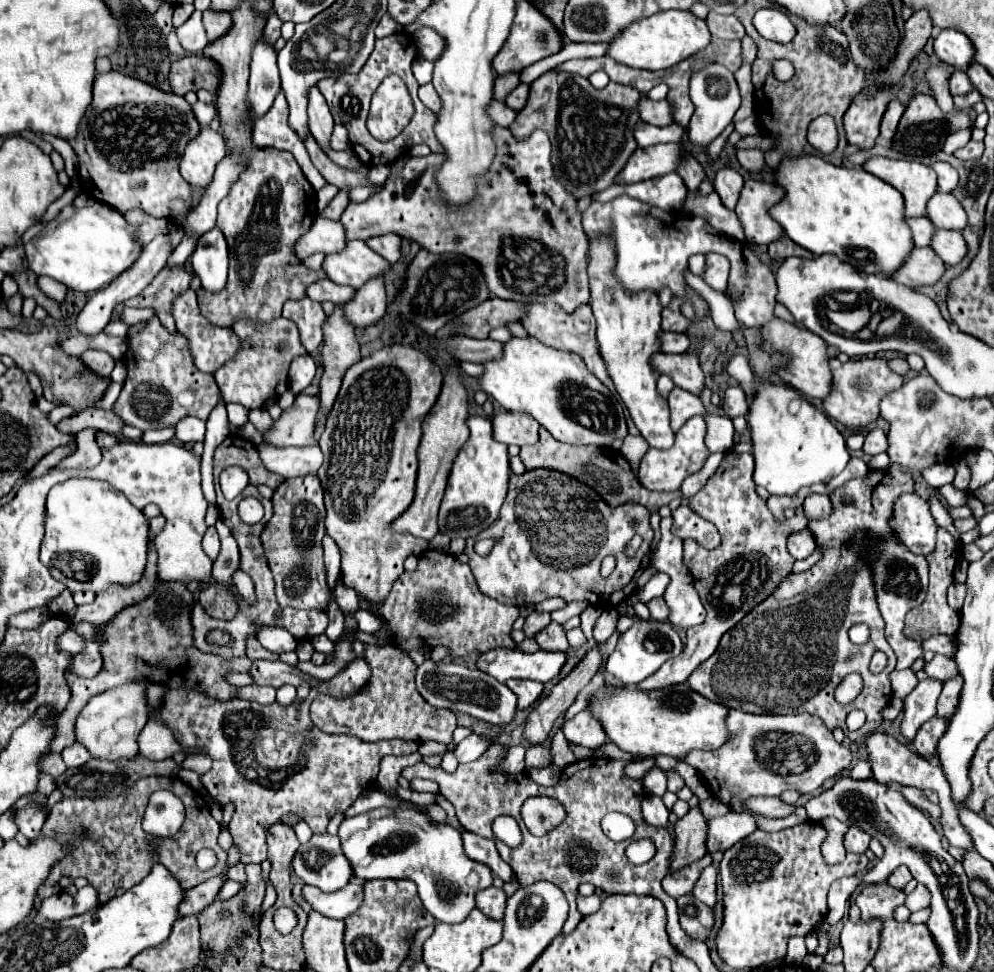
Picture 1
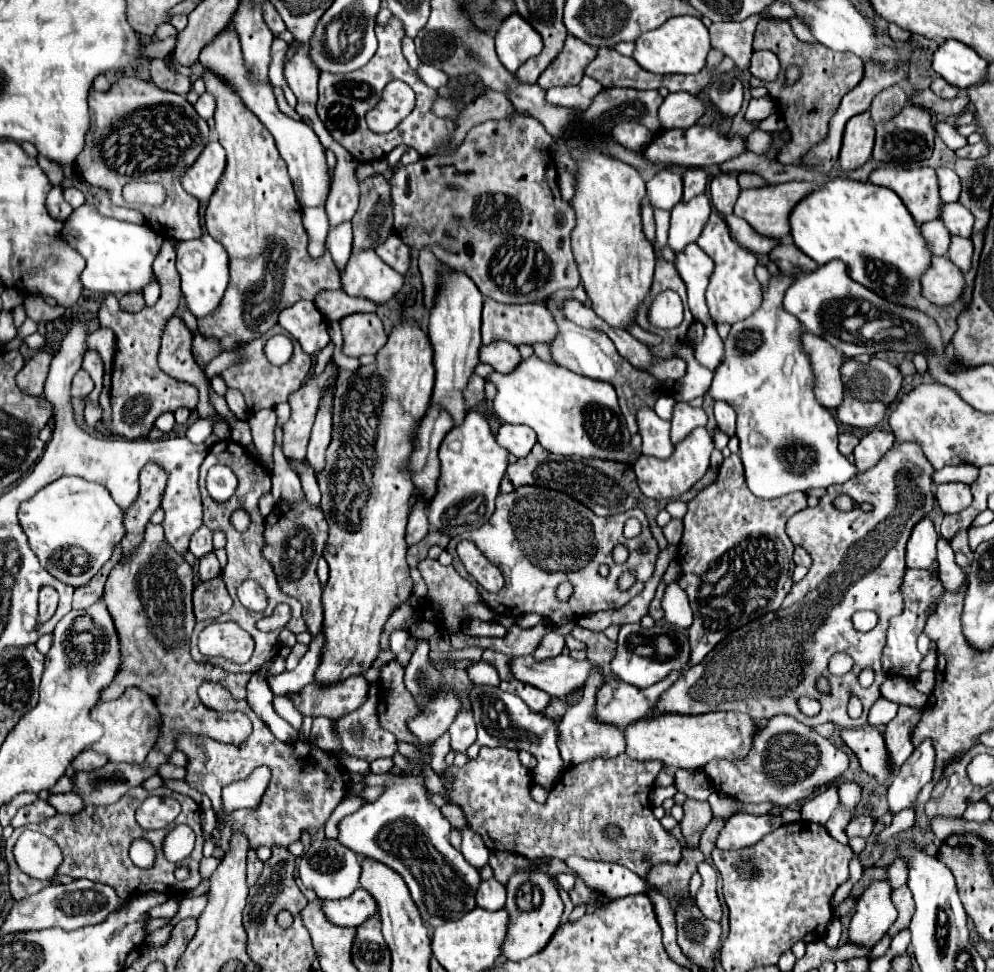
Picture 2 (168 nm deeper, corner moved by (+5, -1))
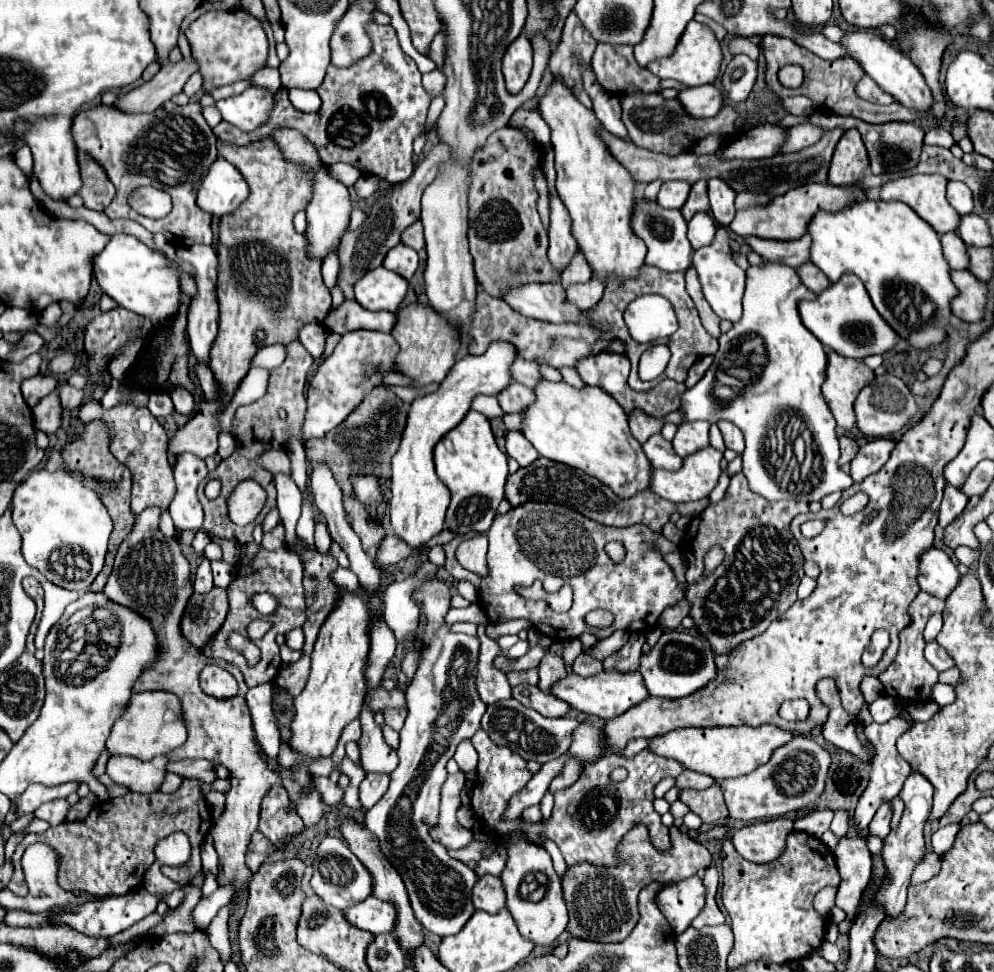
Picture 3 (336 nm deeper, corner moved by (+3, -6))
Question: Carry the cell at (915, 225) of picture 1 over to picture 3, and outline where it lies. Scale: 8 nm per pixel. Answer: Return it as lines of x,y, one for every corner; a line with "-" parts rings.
946,233
940,237
940,241
942,241
944,255
946,255
950,267
966,271
968,269
968,253
966,253
966,243
960,239
960,235

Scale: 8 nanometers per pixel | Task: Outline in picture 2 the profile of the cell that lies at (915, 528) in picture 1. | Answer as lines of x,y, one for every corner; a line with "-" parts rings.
930,518
920,520
914,526
906,546
908,568
930,568
930,564
936,560
936,540
938,534
934,530
934,522

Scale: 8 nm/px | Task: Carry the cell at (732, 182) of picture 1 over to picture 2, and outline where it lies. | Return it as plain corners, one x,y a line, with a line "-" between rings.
718,174
710,182
712,204
720,214
732,214
734,202
740,194
740,186
734,174

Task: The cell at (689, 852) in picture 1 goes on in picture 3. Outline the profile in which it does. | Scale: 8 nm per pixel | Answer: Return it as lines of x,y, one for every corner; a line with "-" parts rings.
718,783
710,785
708,789
694,791
694,789
684,789
680,793
680,801
684,801
692,813
700,815
706,825
714,825
716,821
728,819
728,807
724,803
724,791
720,789

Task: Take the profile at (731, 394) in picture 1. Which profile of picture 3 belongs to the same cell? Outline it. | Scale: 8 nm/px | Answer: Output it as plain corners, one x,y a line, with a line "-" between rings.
718,421
718,427
720,427
720,431
722,431
722,437
724,437
726,447
742,453
742,451
744,451
742,431
740,431
736,425
732,425
730,421

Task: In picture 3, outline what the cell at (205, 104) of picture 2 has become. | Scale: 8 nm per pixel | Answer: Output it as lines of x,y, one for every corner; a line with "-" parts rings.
250,87
242,95
218,101
216,107
220,109
224,121
236,125
242,131
252,131
268,123
274,103
274,91
268,91
264,87

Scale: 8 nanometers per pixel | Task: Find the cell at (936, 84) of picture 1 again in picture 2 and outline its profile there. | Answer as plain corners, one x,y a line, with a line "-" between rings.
944,120
936,122
936,132
938,132
938,136
942,138
942,142
944,142
950,150
958,150
958,148
962,148
962,146
968,144
966,136
962,136
962,134
956,130
954,124
948,124
948,122
944,122

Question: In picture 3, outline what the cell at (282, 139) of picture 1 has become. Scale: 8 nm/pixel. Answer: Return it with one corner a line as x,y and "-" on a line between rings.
368,23
368,35
372,51
364,61
348,69
328,67
318,95
322,105
316,113
304,115
294,109
288,91
280,93
280,103
270,112
268,123
251,133
244,133
226,121
214,127
216,137
222,143
244,147
252,141
272,137
276,129
296,129
316,147
320,161
330,167
332,163
348,163
366,175
378,175
396,185
412,175
412,141
424,131
426,113
430,107
430,95
422,87
422,75
416,63
400,49
396,31
392,25

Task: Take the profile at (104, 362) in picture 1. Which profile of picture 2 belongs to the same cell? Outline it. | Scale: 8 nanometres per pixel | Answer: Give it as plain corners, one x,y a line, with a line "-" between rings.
78,370
72,380
72,398
86,398
94,390
94,382
86,370

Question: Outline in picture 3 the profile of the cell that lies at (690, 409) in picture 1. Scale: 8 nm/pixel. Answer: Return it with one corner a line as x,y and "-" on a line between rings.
694,421
694,423
686,423
686,425
680,425
678,427
678,433
672,441
674,445
674,451
686,459
690,457
692,453
708,447
708,427
710,423
706,421

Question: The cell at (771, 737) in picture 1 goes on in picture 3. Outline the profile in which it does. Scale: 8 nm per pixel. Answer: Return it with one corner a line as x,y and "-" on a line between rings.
796,735
790,743
776,749
766,765
754,769
744,777
724,779
718,783
724,787
724,799
732,819
740,821
776,819
790,811
806,809
808,805
812,805
824,791
828,767
830,767
830,753
812,739

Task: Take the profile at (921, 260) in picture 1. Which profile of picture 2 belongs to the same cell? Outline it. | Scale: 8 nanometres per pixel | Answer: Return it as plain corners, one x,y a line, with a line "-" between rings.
932,256
932,264
924,272
920,284
924,298
938,306
944,306
962,294
964,276
946,256

